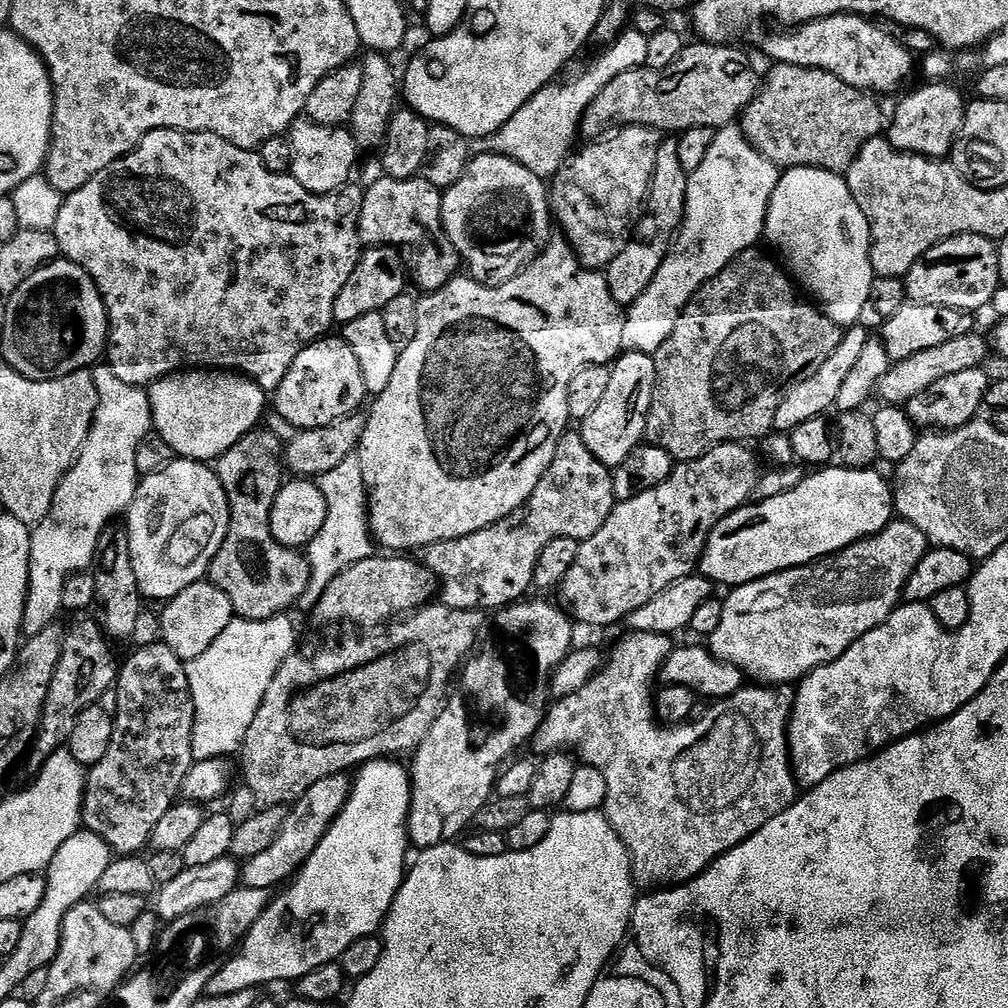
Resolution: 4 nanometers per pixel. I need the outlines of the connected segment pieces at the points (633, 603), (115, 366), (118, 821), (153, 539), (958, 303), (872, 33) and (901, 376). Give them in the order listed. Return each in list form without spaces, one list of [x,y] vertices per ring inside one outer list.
[[[743,443],[718,444],[705,456],[677,463],[662,486],[654,486],[654,490],[646,490],[646,494],[638,494],[638,498],[619,501],[610,518],[602,522],[602,530],[581,543],[574,566],[570,566],[566,578],[560,583],[559,603],[569,617],[596,628],[608,628],[619,620],[620,623],[627,621],[638,606],[646,606],[646,602],[662,594],[662,590],[674,582],[693,575],[699,569],[714,526],[753,499],[762,468],[756,465],[756,456],[748,448],[751,447]]]
[[[163,128],[162,130],[154,130],[150,134],[146,134],[146,138],[142,138],[142,142],[136,148],[136,151],[127,152],[121,160],[115,160],[113,164],[106,166],[106,170],[94,174],[94,178],[90,178],[90,182],[86,182],[86,186],[67,193],[63,197],[63,204],[58,213],[54,231],[58,238],[58,246],[61,253],[67,259],[74,261],[82,270],[86,270],[86,274],[96,283],[96,289],[98,289],[100,296],[104,300],[104,309],[108,315],[106,364],[107,367],[114,370],[114,374],[118,374],[118,378],[122,378],[122,382],[150,386],[154,381],[162,379],[163,376],[181,370],[196,370],[199,368],[204,370],[235,370],[247,376],[248,379],[253,380],[265,394],[272,394],[275,393],[278,386],[282,386],[282,378],[286,378],[286,370],[290,370],[290,366],[294,366],[294,358],[298,358],[298,354],[302,354],[302,350],[306,350],[306,346],[310,346],[315,340],[323,340],[325,336],[333,331],[334,298],[338,298],[338,294],[342,294],[342,286],[346,286],[346,282],[350,279],[350,274],[354,274],[354,266],[360,261],[362,251],[360,211],[362,210],[363,201],[364,188],[361,185],[356,185],[356,182],[349,182],[338,191],[328,193],[327,196],[316,196],[310,190],[303,188],[292,175],[266,170],[266,166],[262,166],[262,158],[255,151],[234,146],[209,132],[180,132],[176,128]]]
[[[163,642],[142,645],[125,664],[123,661],[119,665],[114,685],[115,696],[110,750],[106,750],[102,762],[87,769],[80,819],[87,831],[93,832],[111,846],[113,853],[135,856],[143,853],[144,847],[149,847],[154,826],[158,826],[162,814],[166,814],[166,810],[170,810],[181,799],[184,779],[194,763],[192,735],[196,711],[185,661],[180,660],[174,650]]]
[[[177,458],[170,466],[166,466],[166,470],[158,470],[158,474],[143,477],[136,486],[136,496],[126,513],[130,558],[141,597],[148,599],[149,596],[152,600],[167,602],[192,583],[203,581],[226,538],[231,517],[226,490],[207,463]]]
[[[955,236],[931,248],[908,271],[908,300],[914,304],[946,306],[965,314],[987,309],[1002,283],[997,245],[984,236]]]
[[[827,16],[793,27],[791,30],[776,31],[780,32],[751,33],[753,42],[772,59],[772,62],[826,70],[834,74],[834,78],[842,78],[846,86],[854,86],[860,92],[892,92],[895,88],[902,87],[912,72],[913,54],[894,38],[882,34],[862,16]]]
[[[973,330],[954,338],[950,342],[942,342],[942,346],[933,346],[931,350],[922,350],[922,354],[914,354],[914,358],[906,358],[893,363],[892,368],[882,378],[878,389],[879,399],[884,399],[888,406],[906,406],[918,394],[935,388],[942,378],[950,374],[962,374],[962,370],[974,370],[981,367],[984,359],[990,356],[990,344]]]

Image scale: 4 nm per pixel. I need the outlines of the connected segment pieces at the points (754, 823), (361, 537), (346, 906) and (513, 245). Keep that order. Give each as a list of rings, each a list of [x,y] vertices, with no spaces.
[[[632,632],[628,637],[617,646],[612,652],[612,661],[605,663],[601,667],[596,677],[588,682],[586,686],[582,686],[582,690],[578,690],[578,694],[570,694],[569,696],[559,697],[549,707],[548,712],[544,716],[543,722],[540,724],[539,730],[530,741],[530,748],[539,754],[551,754],[557,750],[572,750],[568,748],[576,748],[575,755],[579,757],[585,764],[592,764],[598,770],[602,770],[602,775],[606,778],[606,802],[603,806],[603,813],[607,816],[610,826],[618,834],[618,838],[622,838],[622,842],[626,846],[629,856],[632,857],[632,879],[636,881],[636,887],[640,890],[667,890],[675,888],[682,884],[688,884],[696,876],[708,869],[719,856],[726,854],[729,848],[736,848],[742,842],[746,842],[749,837],[753,836],[758,830],[762,830],[762,826],[766,826],[766,822],[770,822],[774,818],[778,818],[778,814],[782,814],[790,805],[796,803],[798,799],[798,785],[796,783],[796,775],[792,772],[792,755],[788,753],[788,724],[792,721],[792,704],[796,700],[796,693],[789,685],[777,684],[775,686],[745,686],[741,688],[744,696],[740,696],[740,708],[732,710],[738,716],[742,716],[742,730],[750,730],[754,744],[756,744],[756,772],[750,780],[750,784],[744,788],[744,792],[732,800],[728,806],[720,808],[720,810],[696,810],[690,812],[690,820],[684,820],[684,808],[680,808],[680,800],[676,800],[676,792],[672,792],[672,772],[668,772],[668,768],[672,768],[672,756],[676,756],[676,752],[680,752],[680,740],[684,740],[684,732],[679,728],[665,728],[660,721],[656,719],[656,710],[654,707],[654,687],[652,688],[652,679],[657,675],[661,675],[664,664],[668,660],[668,655],[673,652],[673,641],[662,634],[646,634],[645,632]]]
[[[359,455],[346,458],[326,474],[318,477],[322,498],[326,498],[326,522],[322,530],[306,546],[308,565],[312,573],[308,588],[302,594],[299,611],[311,613],[320,600],[320,595],[350,566],[370,558],[374,554],[374,537],[368,527],[368,491],[362,478],[362,462]]]
[[[392,758],[370,760],[355,773],[354,779],[352,780],[352,792],[348,796],[346,806],[340,811],[338,818],[330,826],[330,830],[326,830],[326,834],[322,838],[322,842],[318,842],[314,854],[310,854],[310,858],[306,858],[306,862],[301,866],[299,872],[292,877],[287,887],[279,894],[273,895],[272,900],[268,904],[268,908],[261,917],[254,922],[253,928],[239,945],[236,953],[240,953],[238,953],[233,960],[226,961],[224,965],[221,963],[219,967],[217,967],[214,978],[208,983],[207,995],[220,996],[235,994],[247,988],[259,989],[263,986],[262,984],[272,984],[275,980],[289,980],[289,982],[295,982],[299,980],[301,976],[310,974],[310,970],[314,970],[318,966],[326,966],[327,964],[339,961],[341,954],[346,950],[346,946],[350,946],[350,942],[358,942],[358,938],[374,936],[381,931],[384,919],[388,916],[390,906],[396,901],[396,896],[400,892],[400,883],[404,881],[406,875],[404,851],[409,851],[410,848],[408,838],[408,811],[410,810],[410,802],[412,801],[412,782],[409,769],[405,767],[405,765],[403,768],[402,765],[396,763],[400,762]]]
[[[494,152],[473,155],[462,178],[458,178],[454,186],[443,189],[440,217],[467,275],[487,288],[497,288],[520,275],[543,252],[549,236],[554,232],[549,185],[541,177],[526,170],[526,166]]]

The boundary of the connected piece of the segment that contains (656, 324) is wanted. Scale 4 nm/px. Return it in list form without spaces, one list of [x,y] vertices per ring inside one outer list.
[[[739,127],[719,129],[702,166],[688,178],[684,222],[662,262],[654,282],[627,309],[622,330],[624,352],[655,354],[674,334],[680,311],[692,301],[692,296],[710,278],[714,278],[738,254],[755,249],[764,236],[768,207],[778,186],[781,169],[771,164],[744,137]]]

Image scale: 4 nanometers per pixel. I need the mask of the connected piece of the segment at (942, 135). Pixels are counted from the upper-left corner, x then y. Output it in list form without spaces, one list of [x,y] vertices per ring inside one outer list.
[[[928,82],[917,92],[912,92],[890,116],[886,128],[886,139],[896,147],[897,152],[911,152],[913,156],[944,158],[956,145],[956,135],[964,121],[966,99],[948,82]]]

